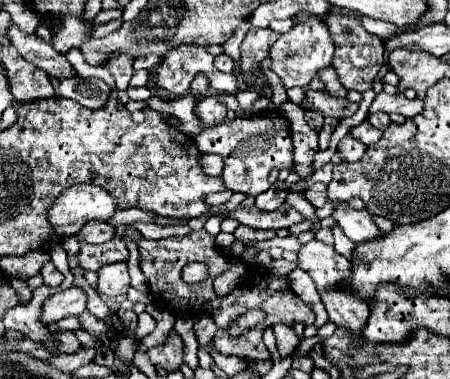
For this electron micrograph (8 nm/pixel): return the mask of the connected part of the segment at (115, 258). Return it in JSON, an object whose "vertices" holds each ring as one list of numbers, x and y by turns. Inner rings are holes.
{"vertices":[[114,237,102,245,82,243,82,239,78,239,78,243,80,243,80,265,86,271,98,271,104,265,126,261,129,257,126,243,120,237]]}

